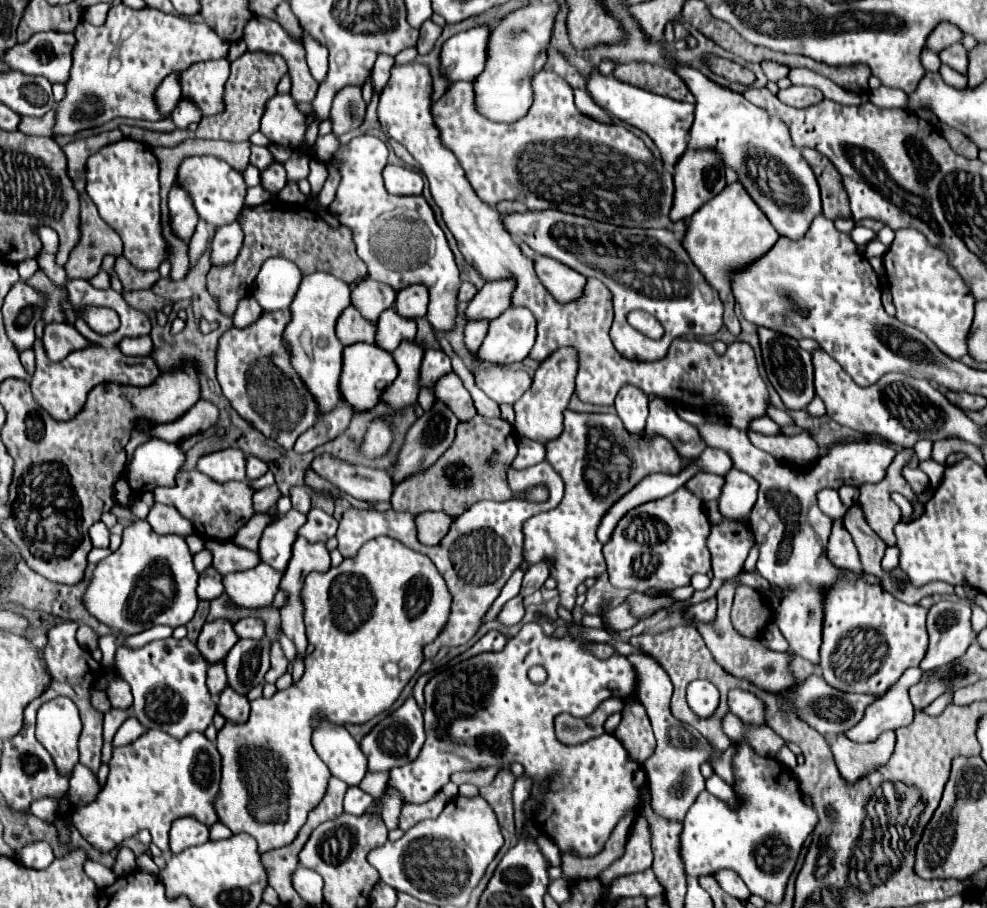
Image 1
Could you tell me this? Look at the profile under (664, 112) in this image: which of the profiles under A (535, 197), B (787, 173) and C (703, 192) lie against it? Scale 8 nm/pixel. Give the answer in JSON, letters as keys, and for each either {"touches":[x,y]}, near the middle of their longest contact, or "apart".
{"A":{"touches":[663,162]},"B":{"touches":[691,125]},"C":{"touches":[679,157]}}

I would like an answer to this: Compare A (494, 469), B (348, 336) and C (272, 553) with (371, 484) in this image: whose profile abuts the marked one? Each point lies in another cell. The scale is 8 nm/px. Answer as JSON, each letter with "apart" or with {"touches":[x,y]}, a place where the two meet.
{"A":{"touches":[392,492]},"B":"apart","C":"apart"}

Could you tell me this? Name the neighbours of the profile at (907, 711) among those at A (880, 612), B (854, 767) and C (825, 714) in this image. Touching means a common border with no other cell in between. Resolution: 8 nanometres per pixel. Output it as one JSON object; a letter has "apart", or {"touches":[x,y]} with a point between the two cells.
{"A":{"touches":[900,677]},"B":{"touches":[867,741]},"C":{"touches":[863,714]}}

